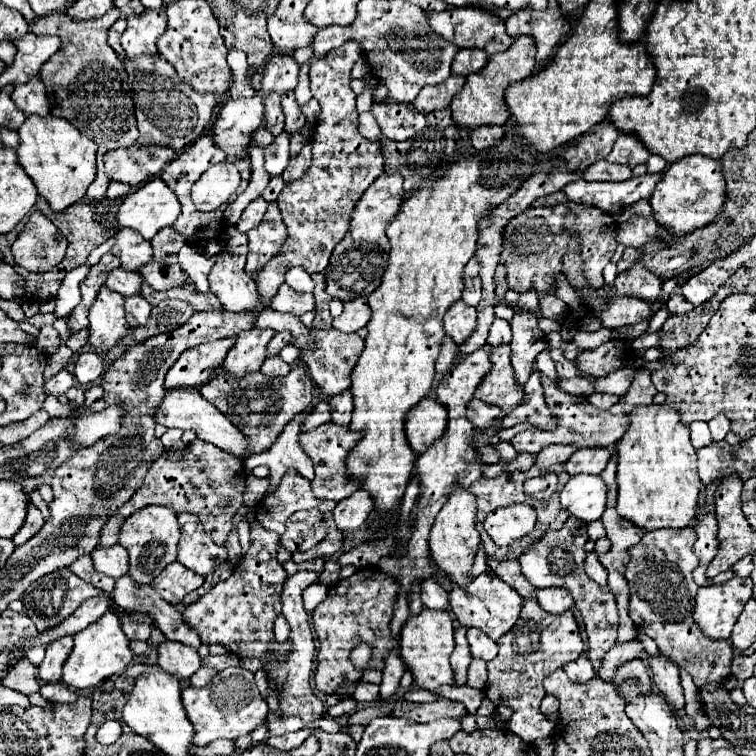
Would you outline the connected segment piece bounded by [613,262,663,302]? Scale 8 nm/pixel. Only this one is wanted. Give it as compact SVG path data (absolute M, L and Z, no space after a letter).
M637 262L631 270L627 270L625 274L619 274L613 286L617 294L629 294L647 302L655 302L659 298L661 284L663 284L661 278L657 278Z

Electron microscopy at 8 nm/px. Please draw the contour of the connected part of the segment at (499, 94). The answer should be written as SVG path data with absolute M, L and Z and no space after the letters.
M519 36L505 52L495 54L487 60L487 66L481 72L469 74L465 86L451 102L451 118L463 130L475 130L477 126L487 124L505 124L509 120L509 112L505 108L503 94L509 84L517 80L525 80L531 76L535 68L535 44L529 36Z

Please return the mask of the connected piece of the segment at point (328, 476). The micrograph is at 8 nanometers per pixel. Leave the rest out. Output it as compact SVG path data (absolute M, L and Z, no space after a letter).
M325 422L319 428L299 436L301 446L305 448L305 452L311 456L311 460L315 464L315 478L311 482L315 498L325 498L325 500L339 502L339 500L349 498L353 492L359 490L359 484L353 482L351 478L347 478L347 474L345 474L345 454L349 452L351 446L357 444L359 438L361 438L361 434L351 432L349 428L337 426L333 422Z

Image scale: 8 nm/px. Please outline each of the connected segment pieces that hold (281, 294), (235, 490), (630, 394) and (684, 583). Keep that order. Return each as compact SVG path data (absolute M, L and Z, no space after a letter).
M283 284L277 290L277 294L271 298L271 308L277 312L289 312L289 314L301 316L315 308L315 298L313 298L313 294L293 292L287 284Z
M195 440L185 450L165 450L149 468L149 474L143 480L143 486L133 494L133 498L123 504L103 526L99 544L103 548L113 546L119 540L119 528L135 510L161 504L171 508L173 512L191 512L199 516L205 532L213 538L215 544L225 544L231 532L231 518L243 504L243 486L245 486L245 470L243 460L233 458L233 454L225 454L225 450L217 450L217 446L209 446L209 442Z
M641 368L641 370L635 372L635 378L633 378L631 388L627 390L625 396L621 396L619 402L621 402L621 404L627 404L627 406L631 406L631 408L645 406L645 404L649 406L655 392L657 392L657 390L655 390L655 386L653 386L653 382L651 382L649 370Z
M651 530L643 534L643 540L633 546L631 562L627 564L625 578L629 582L631 600L629 616L641 634L653 638L661 654L669 656L679 668L687 670L697 688L705 684L723 684L731 676L733 650L729 640L705 638L697 622L693 620L695 594L699 586L693 582L691 572L699 564L693 554L695 530Z

